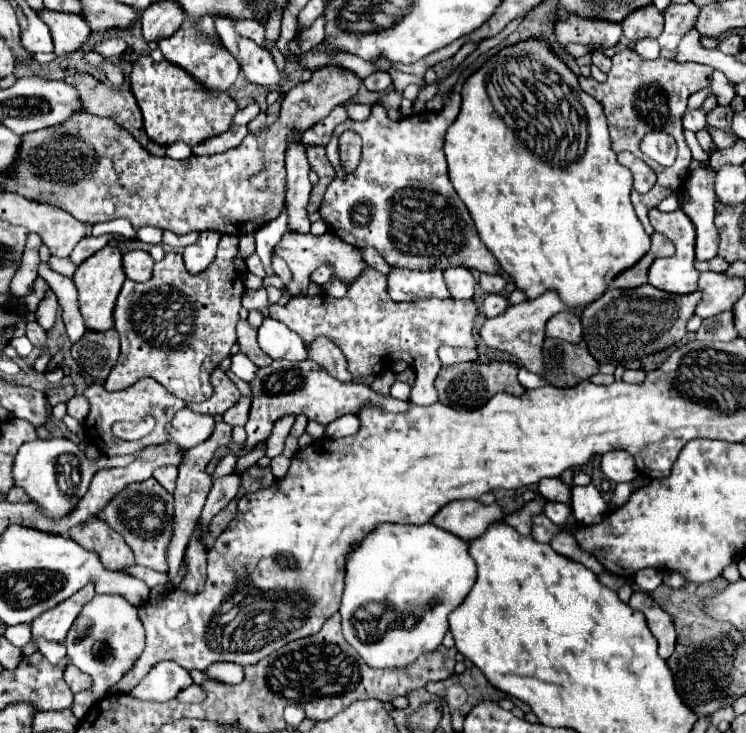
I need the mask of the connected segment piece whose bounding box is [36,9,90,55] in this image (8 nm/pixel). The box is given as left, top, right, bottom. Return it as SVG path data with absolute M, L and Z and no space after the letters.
M40 9L36 11L36 15L48 25L54 39L56 55L68 55L70 51L78 49L90 35L90 27L84 23L80 15L52 11L52 9Z

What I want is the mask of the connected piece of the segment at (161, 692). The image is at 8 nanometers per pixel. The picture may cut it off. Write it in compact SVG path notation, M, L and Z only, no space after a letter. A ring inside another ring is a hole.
M160 661L132 689L132 695L146 701L168 701L184 687L192 685L192 677L174 661Z

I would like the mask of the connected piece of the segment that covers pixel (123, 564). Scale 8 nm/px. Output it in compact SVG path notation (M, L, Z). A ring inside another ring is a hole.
M98 517L86 521L84 525L78 523L76 527L72 527L70 537L84 549L96 551L102 565L110 571L124 571L126 567L134 565L134 553L126 545L124 537L110 529L110 525Z

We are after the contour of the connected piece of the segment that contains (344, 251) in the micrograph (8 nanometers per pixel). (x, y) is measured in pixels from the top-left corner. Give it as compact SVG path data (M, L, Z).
M286 231L286 233L282 235L282 239L280 239L280 243L274 247L272 255L282 257L282 259L288 263L288 267L290 267L290 271L292 271L292 275L294 275L292 283L288 285L288 289L290 289L292 293L306 293L310 275L312 275L314 269L320 267L322 263L332 263L332 265L334 265L334 277L336 277L336 279L342 279L342 281L346 281L346 283L352 283L352 281L362 273L362 269L366 269L366 263L362 261L360 251L358 251L356 247L344 243L340 237L336 237L336 235L330 233L330 231L326 231L324 235L312 235L312 233L306 233L306 235L304 235L304 233L296 233L296 231Z

